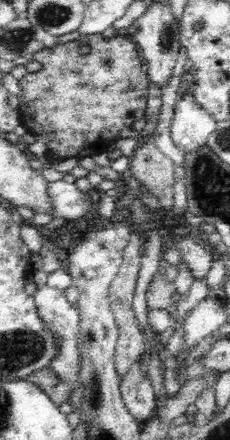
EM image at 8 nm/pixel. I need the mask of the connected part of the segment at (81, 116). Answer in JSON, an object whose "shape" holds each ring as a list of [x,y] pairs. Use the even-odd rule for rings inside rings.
{"shape":[[[123,33],[111,39],[102,37],[102,34],[82,35],[76,41],[56,45],[32,56],[31,59],[39,62],[42,68],[27,72],[26,77],[19,80],[19,122],[35,137],[50,131],[54,133],[45,145],[45,155],[51,161],[64,161],[72,157],[79,159],[108,152],[110,145],[120,137],[122,129],[132,127],[134,121],[144,118],[150,81],[147,71],[142,71],[144,61],[140,59],[135,44]],[[82,45],[90,49],[86,55],[80,53]]]}

